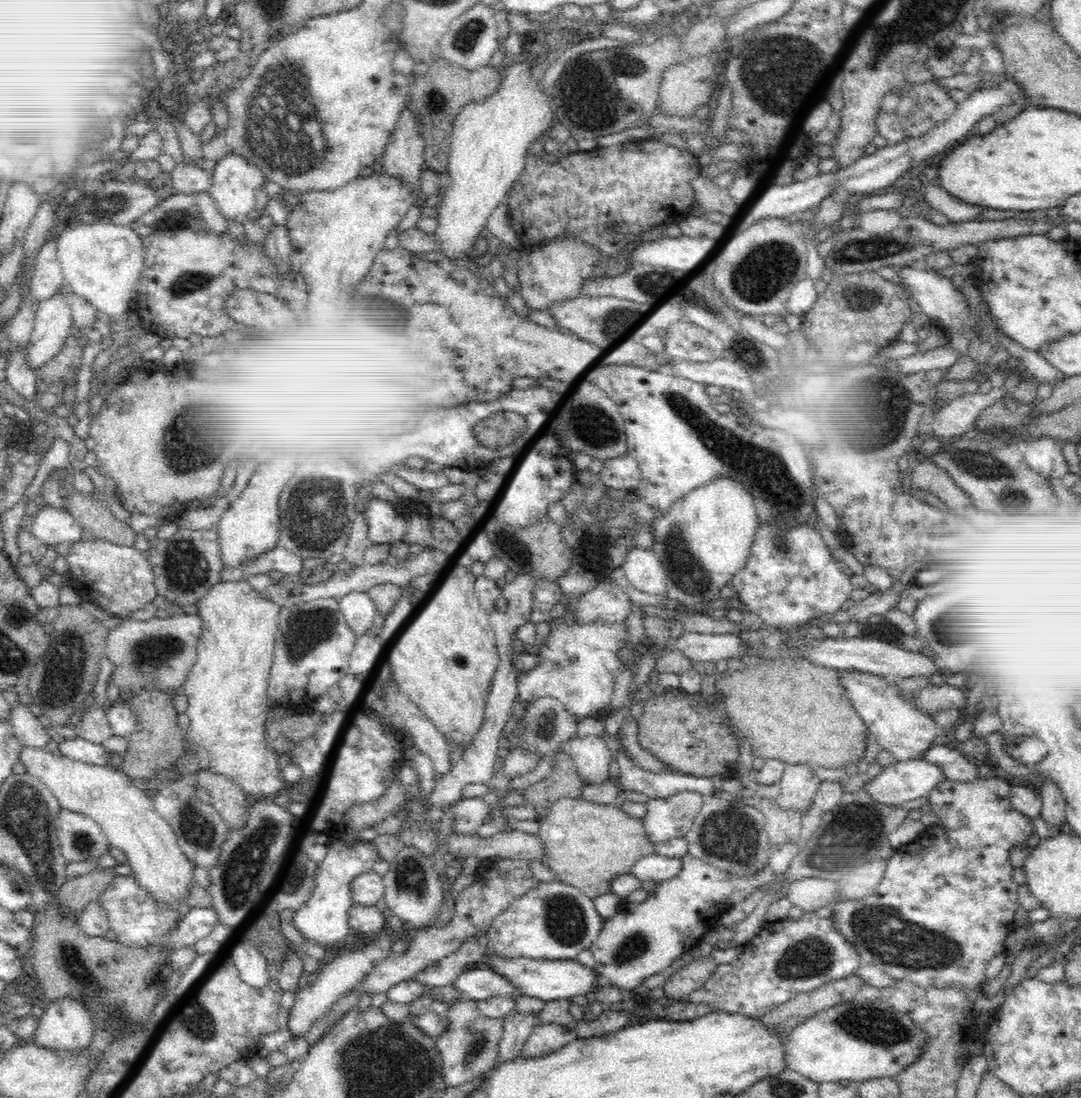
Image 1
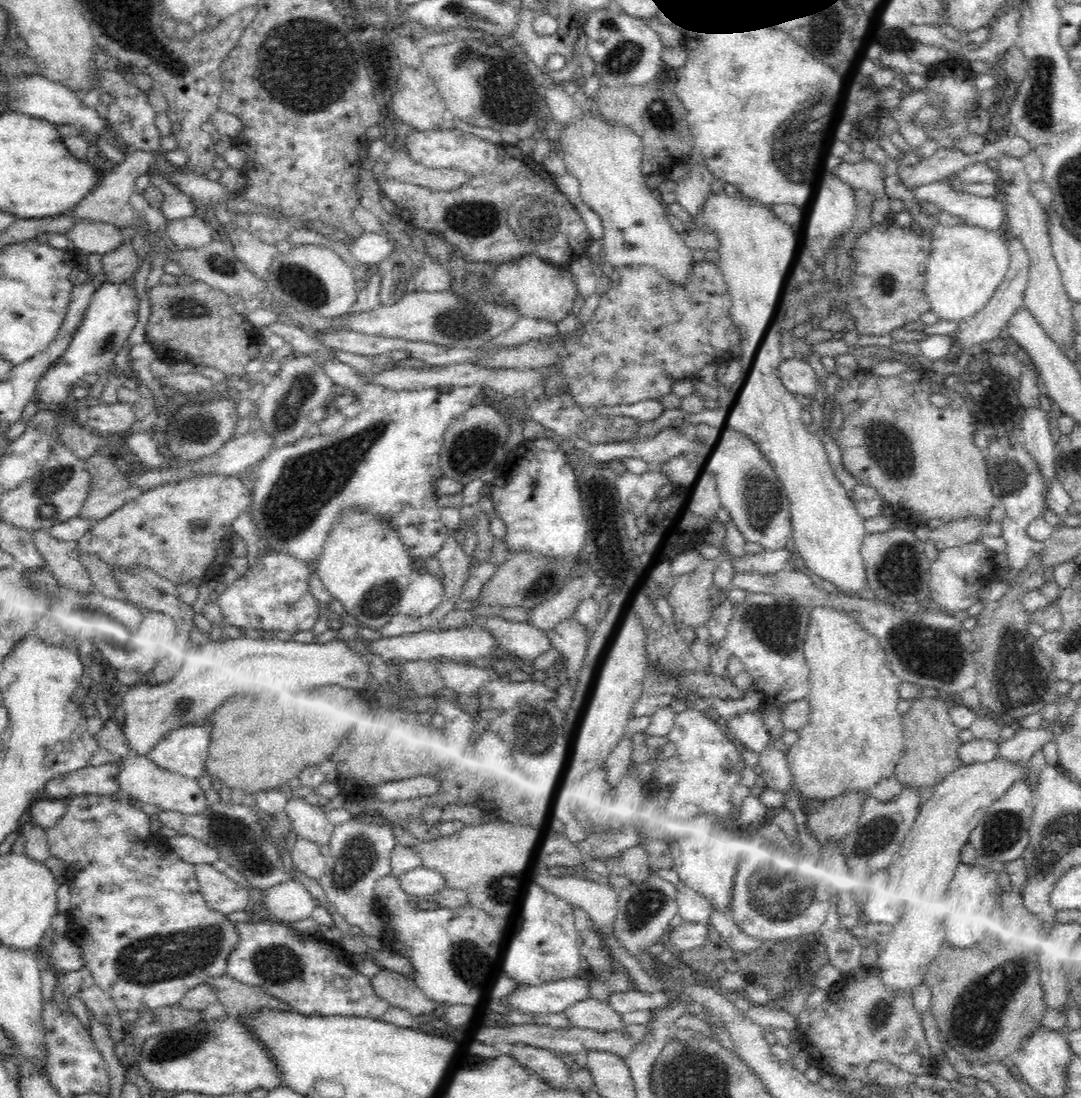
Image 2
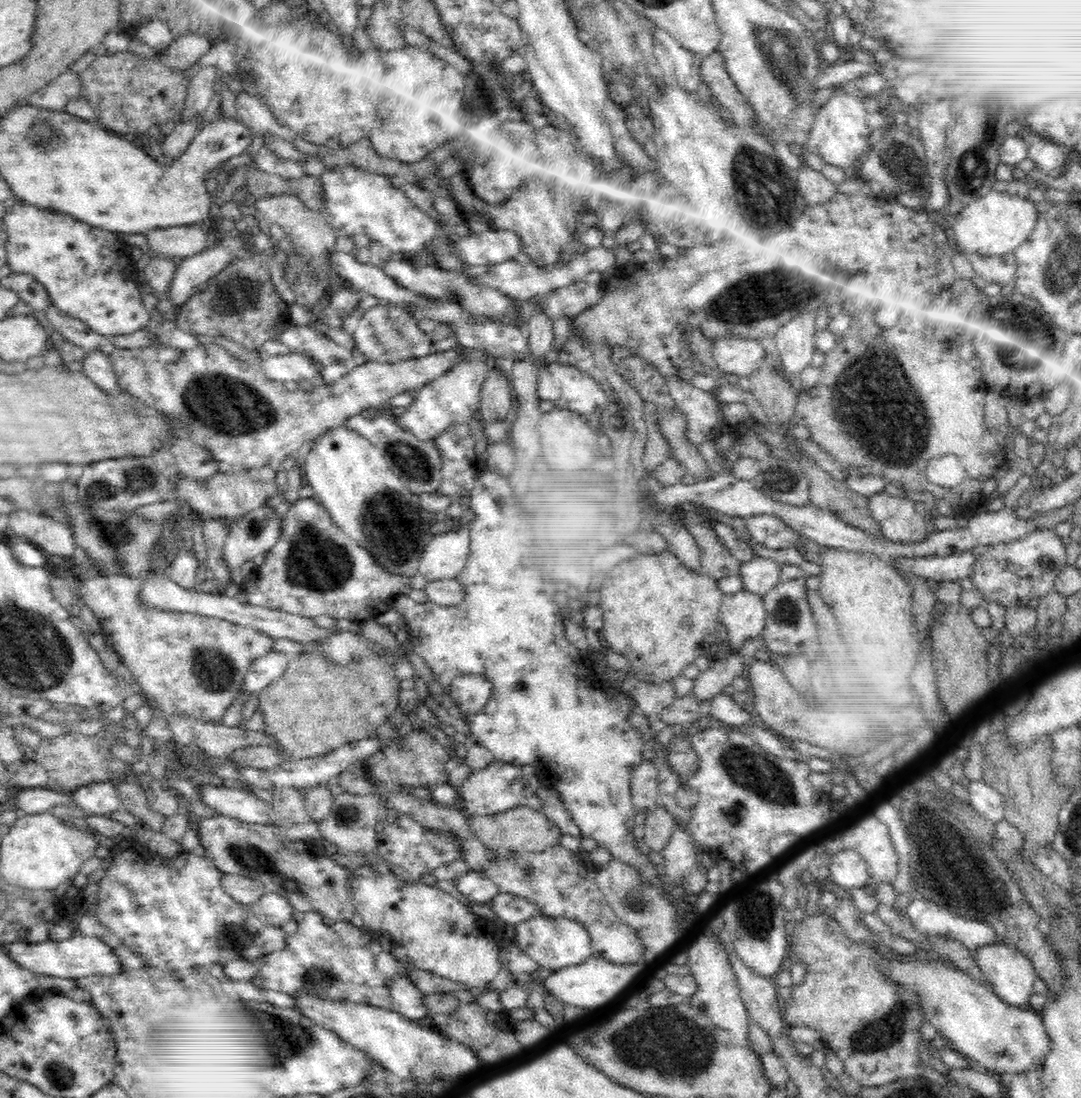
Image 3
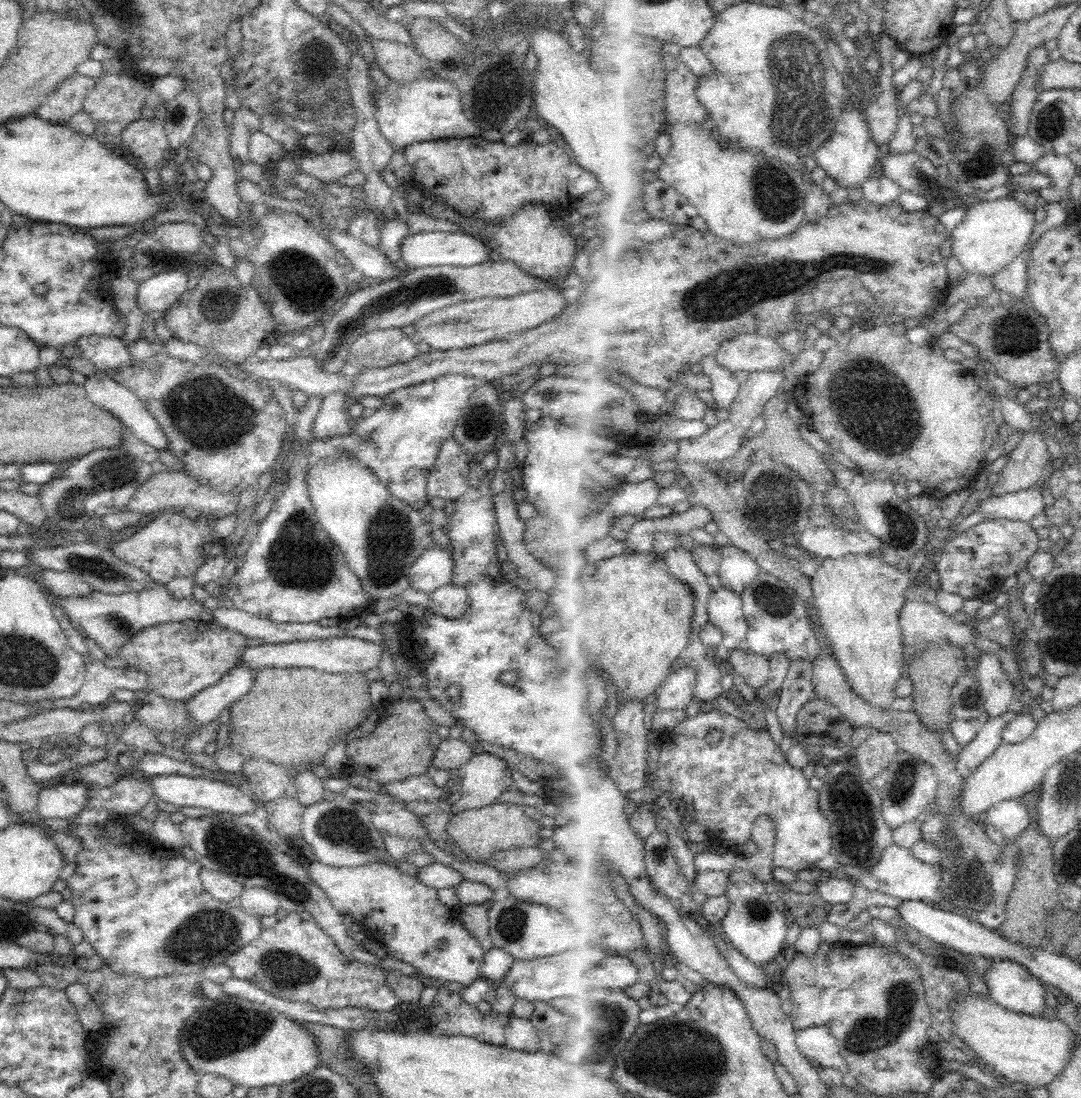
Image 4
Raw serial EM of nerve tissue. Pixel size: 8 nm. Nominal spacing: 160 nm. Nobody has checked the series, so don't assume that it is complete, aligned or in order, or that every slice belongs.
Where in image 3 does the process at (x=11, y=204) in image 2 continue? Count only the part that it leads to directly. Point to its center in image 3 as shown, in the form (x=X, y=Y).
(x=97, y=177)

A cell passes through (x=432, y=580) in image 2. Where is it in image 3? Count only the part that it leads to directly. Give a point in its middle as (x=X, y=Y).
(x=446, y=556)

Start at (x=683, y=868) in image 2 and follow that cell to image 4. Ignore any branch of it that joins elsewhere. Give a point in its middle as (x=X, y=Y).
(x=756, y=927)

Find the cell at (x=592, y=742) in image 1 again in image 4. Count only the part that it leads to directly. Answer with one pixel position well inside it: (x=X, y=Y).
(x=484, y=779)

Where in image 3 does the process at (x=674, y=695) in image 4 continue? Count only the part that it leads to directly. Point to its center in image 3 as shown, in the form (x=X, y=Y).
(x=723, y=674)

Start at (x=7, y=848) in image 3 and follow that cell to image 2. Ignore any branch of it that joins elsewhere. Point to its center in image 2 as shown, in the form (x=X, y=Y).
(x=17, y=898)

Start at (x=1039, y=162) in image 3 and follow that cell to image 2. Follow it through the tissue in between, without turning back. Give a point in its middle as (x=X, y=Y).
(x=1075, y=262)

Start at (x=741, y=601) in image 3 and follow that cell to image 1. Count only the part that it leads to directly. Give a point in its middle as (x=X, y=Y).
(x=363, y=657)

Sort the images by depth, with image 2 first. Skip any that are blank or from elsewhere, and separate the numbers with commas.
2, 1, 4, 3

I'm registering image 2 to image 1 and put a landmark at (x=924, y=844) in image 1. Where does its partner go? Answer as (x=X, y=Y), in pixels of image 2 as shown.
(x=164, y=850)

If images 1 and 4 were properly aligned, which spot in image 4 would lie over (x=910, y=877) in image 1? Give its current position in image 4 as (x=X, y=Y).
(x=167, y=885)

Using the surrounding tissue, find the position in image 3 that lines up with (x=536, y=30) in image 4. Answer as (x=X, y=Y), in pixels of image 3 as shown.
(x=530, y=22)

